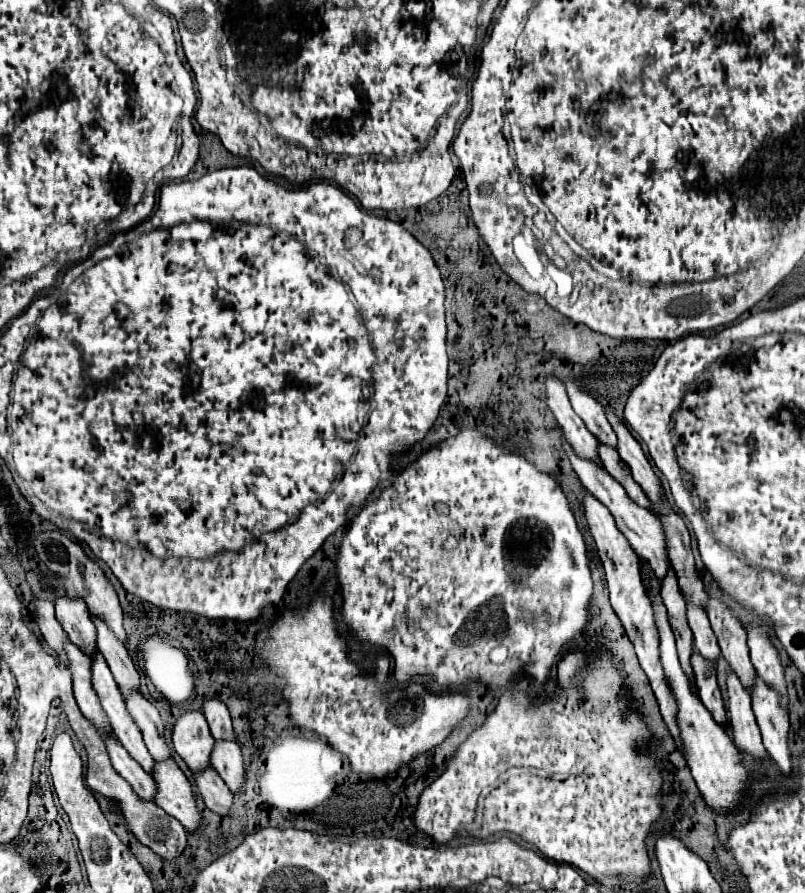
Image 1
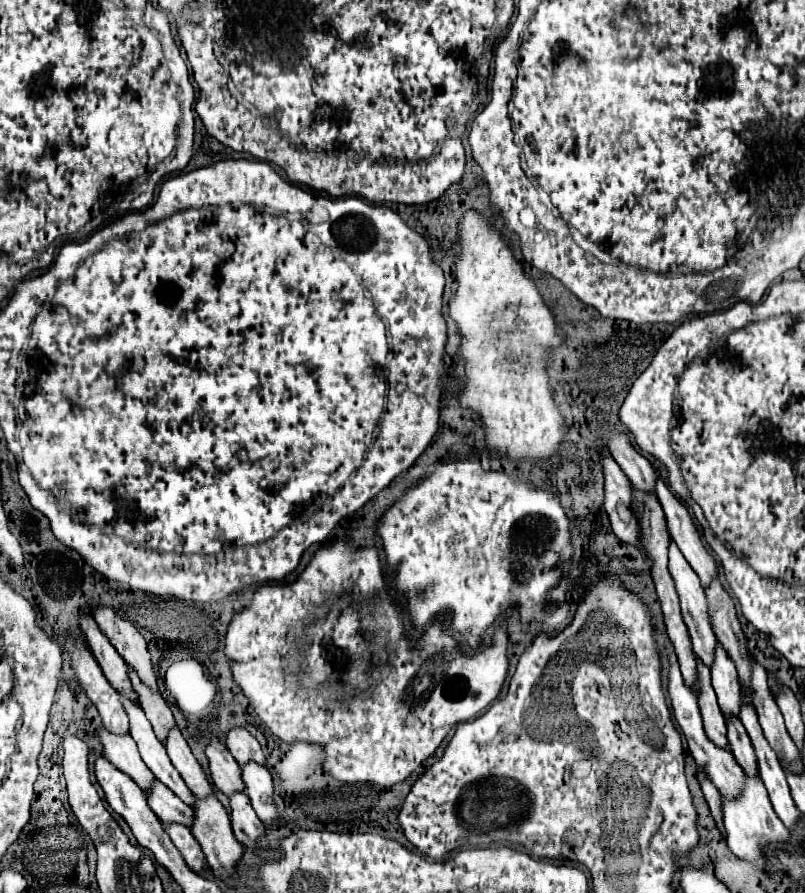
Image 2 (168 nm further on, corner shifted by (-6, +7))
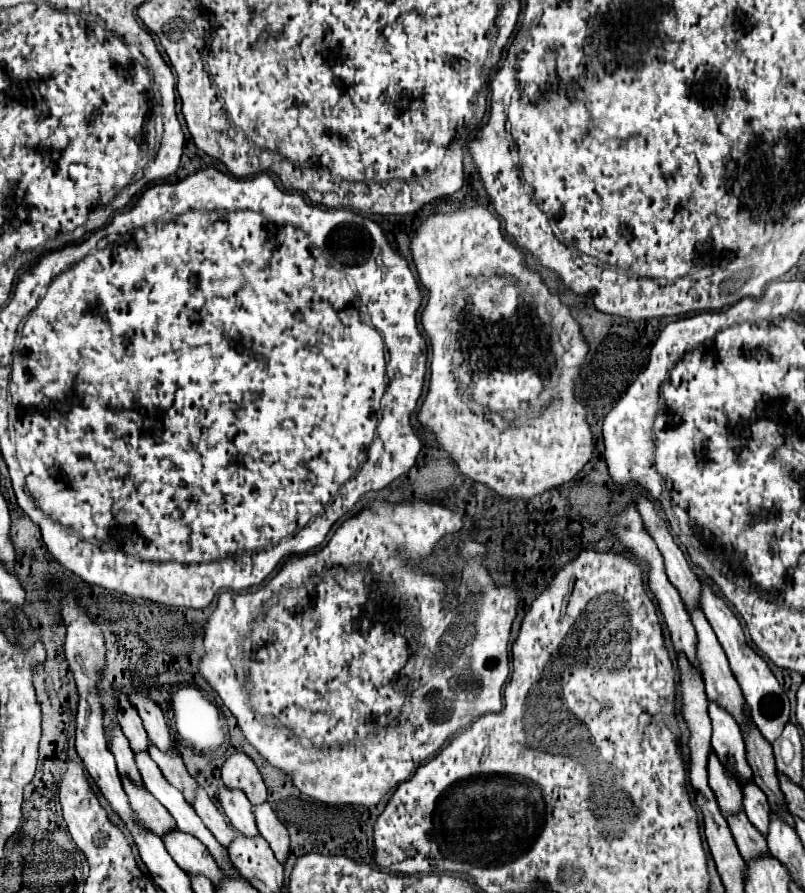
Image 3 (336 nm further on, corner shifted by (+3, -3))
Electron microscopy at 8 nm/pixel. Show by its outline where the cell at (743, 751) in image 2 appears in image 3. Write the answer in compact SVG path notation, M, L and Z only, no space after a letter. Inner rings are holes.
M750 779L748 783L740 783L742 785L742 795L744 795L744 811L748 813L748 819L752 821L752 825L756 825L756 829L760 829L760 833L764 833L764 829L768 829L768 813L770 813L770 805L766 795L754 785L754 781Z

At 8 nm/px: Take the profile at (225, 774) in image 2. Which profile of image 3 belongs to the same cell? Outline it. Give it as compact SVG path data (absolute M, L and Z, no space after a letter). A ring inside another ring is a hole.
M222 787L218 793L218 801L228 815L232 827L244 835L256 835L256 823L252 817L252 803L240 789L228 789Z

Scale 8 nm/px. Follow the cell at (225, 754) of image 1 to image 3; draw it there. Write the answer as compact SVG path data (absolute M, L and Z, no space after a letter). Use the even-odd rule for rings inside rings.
M268 801L260 803L260 805L252 805L252 813L256 817L256 827L260 831L260 835L268 841L270 849L274 851L276 859L280 863L286 863L288 855L290 855L290 847L288 847L288 831L286 827L278 821L276 813L270 809Z

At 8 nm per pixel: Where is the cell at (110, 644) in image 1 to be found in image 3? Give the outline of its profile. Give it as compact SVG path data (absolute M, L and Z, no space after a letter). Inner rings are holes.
M148 741L148 753L150 757L156 761L156 765L160 767L162 775L176 787L184 793L186 801L190 803L192 801L192 789L196 789L196 781L190 777L186 765L182 763L182 757L178 753L178 749L168 749L168 751L162 751L158 749L152 741Z

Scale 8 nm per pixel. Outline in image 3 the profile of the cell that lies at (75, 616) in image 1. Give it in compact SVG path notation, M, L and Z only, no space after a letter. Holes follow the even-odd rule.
M122 693L118 695L118 723L124 731L124 735L128 737L132 751L146 749L148 735L146 735L146 729L142 725L142 719L140 719L138 711L132 707L132 703Z

